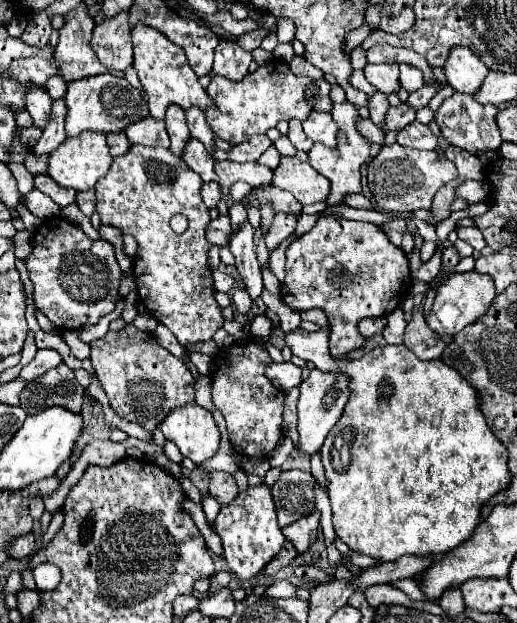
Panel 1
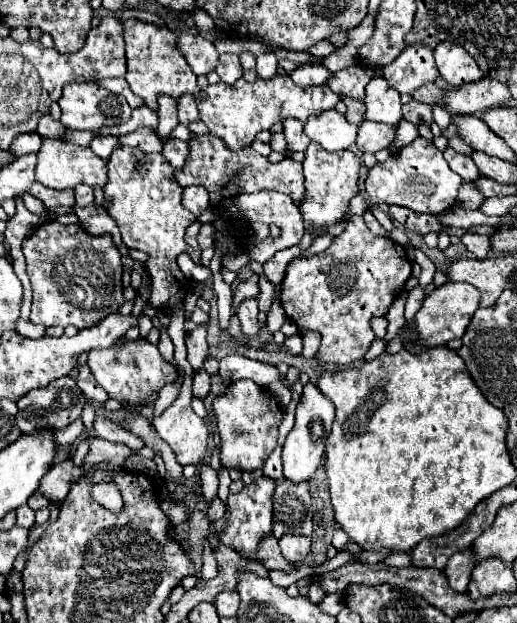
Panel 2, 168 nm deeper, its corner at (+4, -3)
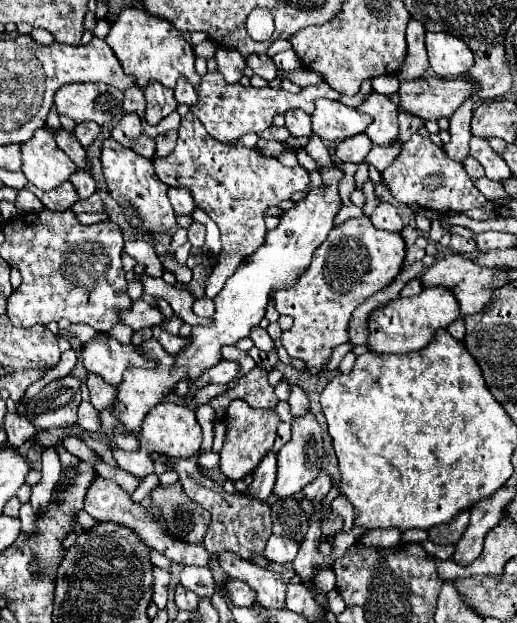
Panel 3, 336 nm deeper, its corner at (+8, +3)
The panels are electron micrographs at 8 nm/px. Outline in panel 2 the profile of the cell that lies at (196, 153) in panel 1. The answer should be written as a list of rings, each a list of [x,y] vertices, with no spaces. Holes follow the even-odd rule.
[[[167,140],[161,154],[173,168],[181,170],[181,166],[185,166],[185,158],[189,158],[189,144],[183,140]]]

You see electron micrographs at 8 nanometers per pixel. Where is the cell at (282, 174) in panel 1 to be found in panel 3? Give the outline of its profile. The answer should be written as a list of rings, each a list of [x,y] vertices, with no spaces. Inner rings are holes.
[[[191,112],[181,120],[175,150],[169,156],[155,154],[153,168],[163,184],[187,188],[193,194],[197,208],[207,212],[221,230],[221,252],[205,282],[207,298],[215,298],[241,260],[251,256],[261,242],[265,242],[265,210],[291,200],[295,192],[305,190],[309,184],[309,172],[303,166],[285,168],[279,160],[267,158],[255,148],[231,148],[213,140]]]

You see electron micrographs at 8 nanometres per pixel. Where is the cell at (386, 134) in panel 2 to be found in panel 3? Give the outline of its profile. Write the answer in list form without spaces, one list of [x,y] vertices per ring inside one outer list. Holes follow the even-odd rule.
[[[357,134],[353,138],[347,138],[347,140],[341,140],[337,146],[335,146],[335,156],[337,160],[341,162],[353,162],[353,164],[359,164],[365,160],[365,156],[369,154],[371,150],[371,140],[365,136],[365,134]]]

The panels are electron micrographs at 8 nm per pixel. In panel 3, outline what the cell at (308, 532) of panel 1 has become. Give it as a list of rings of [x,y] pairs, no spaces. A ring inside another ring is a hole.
[[[271,536],[267,540],[263,558],[273,562],[273,564],[291,564],[293,558],[297,556],[299,544],[291,538],[283,538],[283,536]]]

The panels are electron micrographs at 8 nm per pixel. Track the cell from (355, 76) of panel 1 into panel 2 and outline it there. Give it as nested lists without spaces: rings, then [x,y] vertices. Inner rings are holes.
[[[301,66],[291,72],[291,80],[297,86],[313,86],[313,84],[325,84],[327,78],[331,78],[331,72],[325,66]]]

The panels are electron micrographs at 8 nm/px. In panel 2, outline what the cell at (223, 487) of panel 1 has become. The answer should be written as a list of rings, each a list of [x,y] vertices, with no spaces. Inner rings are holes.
[[[215,496],[213,498],[213,502],[209,504],[209,508],[207,508],[207,518],[209,520],[219,520],[219,518],[223,518],[225,516],[225,510],[227,510],[227,506],[225,506],[225,502],[219,498],[219,496]]]

